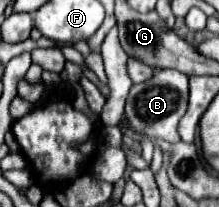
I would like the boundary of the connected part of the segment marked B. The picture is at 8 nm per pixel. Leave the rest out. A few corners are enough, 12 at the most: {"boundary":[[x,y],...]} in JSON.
{"boundary":[[161,69],[131,87],[133,131],[179,141],[187,75]]}

